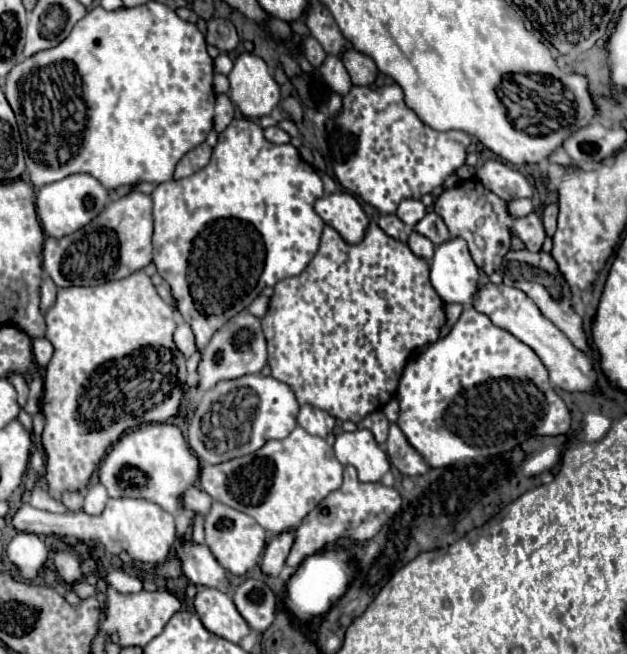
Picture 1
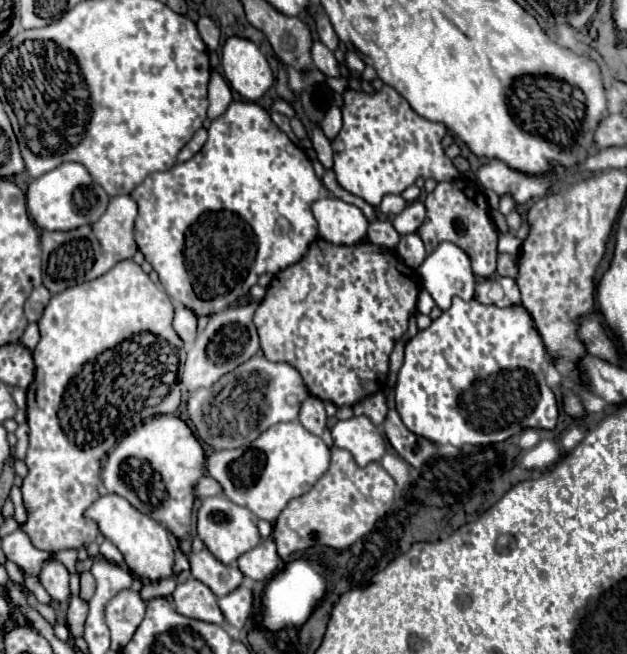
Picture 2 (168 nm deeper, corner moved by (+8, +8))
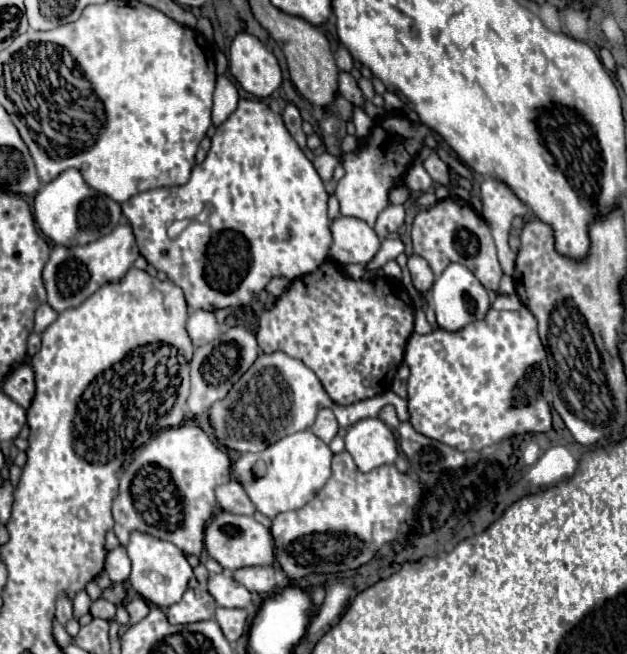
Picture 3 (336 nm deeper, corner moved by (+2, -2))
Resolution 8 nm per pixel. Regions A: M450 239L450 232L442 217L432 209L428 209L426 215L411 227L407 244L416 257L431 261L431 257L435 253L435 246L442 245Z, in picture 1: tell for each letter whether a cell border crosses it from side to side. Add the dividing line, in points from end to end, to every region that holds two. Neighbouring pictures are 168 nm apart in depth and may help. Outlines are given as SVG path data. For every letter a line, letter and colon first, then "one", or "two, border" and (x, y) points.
A: two, border (411, 231), (423, 234), (435, 245)

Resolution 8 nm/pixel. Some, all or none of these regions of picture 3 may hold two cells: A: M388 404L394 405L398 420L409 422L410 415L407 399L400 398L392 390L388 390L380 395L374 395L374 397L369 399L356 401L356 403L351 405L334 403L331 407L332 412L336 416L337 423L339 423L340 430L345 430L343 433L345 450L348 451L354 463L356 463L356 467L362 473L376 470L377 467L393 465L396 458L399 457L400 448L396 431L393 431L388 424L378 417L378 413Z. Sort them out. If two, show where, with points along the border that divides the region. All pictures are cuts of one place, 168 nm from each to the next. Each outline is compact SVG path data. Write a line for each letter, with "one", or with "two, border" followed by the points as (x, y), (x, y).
A: two, border (377, 416), (361, 418), (344, 429)

